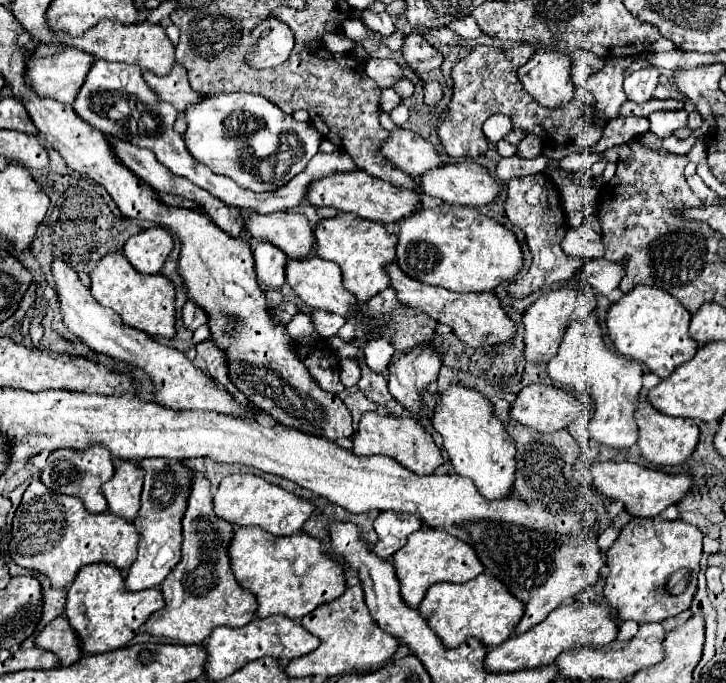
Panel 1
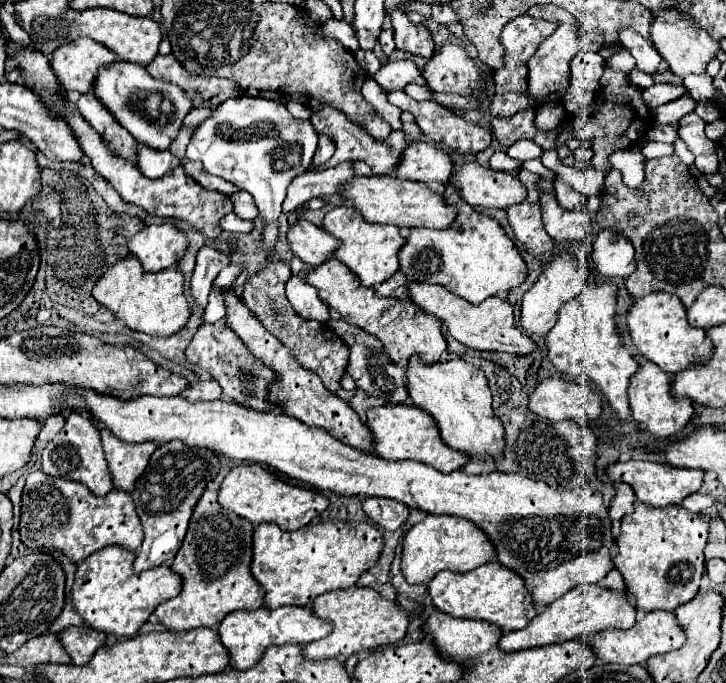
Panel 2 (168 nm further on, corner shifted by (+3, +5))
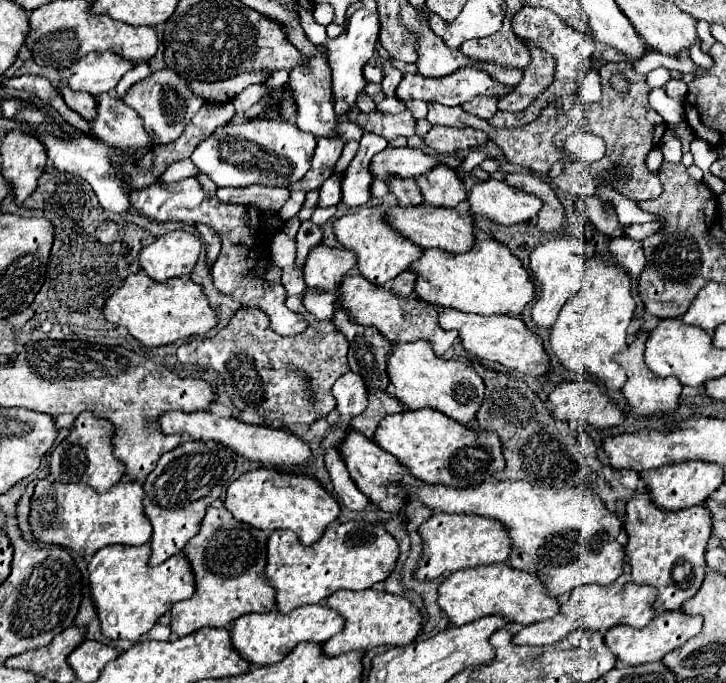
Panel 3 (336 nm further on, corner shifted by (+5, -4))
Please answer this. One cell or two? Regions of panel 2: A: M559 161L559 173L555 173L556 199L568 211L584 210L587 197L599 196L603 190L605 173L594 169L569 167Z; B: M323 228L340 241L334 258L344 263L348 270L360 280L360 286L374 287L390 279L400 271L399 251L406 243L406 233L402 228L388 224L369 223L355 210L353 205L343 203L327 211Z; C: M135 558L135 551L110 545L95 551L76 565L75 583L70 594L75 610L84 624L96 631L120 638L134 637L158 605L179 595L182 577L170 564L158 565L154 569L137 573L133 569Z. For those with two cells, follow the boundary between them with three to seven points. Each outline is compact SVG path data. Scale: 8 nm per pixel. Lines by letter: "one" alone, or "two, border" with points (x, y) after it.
A: two, border (556, 177), (558, 176), (576, 188), (585, 198)
B: one
C: one

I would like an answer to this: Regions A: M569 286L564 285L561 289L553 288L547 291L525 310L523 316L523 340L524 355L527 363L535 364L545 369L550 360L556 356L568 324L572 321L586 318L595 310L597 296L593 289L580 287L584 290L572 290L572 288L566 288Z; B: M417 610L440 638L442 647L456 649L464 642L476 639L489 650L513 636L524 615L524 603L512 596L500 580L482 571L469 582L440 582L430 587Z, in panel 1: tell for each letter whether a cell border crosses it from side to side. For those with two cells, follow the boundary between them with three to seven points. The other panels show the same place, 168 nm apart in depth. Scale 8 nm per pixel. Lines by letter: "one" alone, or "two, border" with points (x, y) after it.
A: one
B: one

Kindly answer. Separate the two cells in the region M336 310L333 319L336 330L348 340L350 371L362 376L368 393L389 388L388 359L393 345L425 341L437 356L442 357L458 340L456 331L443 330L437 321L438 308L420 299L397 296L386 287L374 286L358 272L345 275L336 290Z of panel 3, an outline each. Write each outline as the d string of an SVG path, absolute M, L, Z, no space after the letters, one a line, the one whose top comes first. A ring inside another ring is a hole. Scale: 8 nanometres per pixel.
M356 271L342 277L334 293L337 298L336 308L349 315L353 323L377 329L392 345L421 340L433 347L437 356L442 357L458 340L456 331L443 330L439 326L436 306L428 305L420 299L410 300L407 297L397 296L386 287L374 286Z
M336 308L334 313L334 317L332 317L334 327L348 340L348 364L350 371L362 376L369 394L386 391L390 384L388 359L393 350L393 345L390 344L389 340L386 340L377 329L353 323L349 315L346 315L344 311L340 311L340 309Z

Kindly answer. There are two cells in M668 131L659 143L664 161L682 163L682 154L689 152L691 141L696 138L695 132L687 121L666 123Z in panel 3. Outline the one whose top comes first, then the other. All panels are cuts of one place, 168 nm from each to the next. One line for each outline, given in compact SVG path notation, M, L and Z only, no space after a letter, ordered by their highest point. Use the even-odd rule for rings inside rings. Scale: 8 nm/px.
M687 121L666 123L668 131L674 132L681 141L682 151L684 153L689 152L691 141L696 138L695 132L691 129L691 126L687 124Z
M666 131L661 143L659 143L659 149L664 156L664 161L671 163L682 163L682 151L681 141L674 132Z

